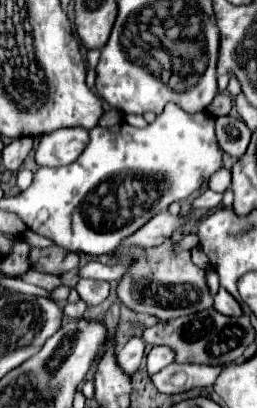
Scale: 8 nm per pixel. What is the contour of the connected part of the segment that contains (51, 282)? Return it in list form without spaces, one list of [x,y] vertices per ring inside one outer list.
[[[28,270],[24,276],[22,276],[22,280],[32,280],[32,284],[36,284],[36,286],[40,286],[40,288],[44,288],[46,292],[52,292],[54,288],[58,288],[62,282],[60,282],[60,278],[58,276],[52,276],[52,274],[44,274],[44,272],[38,272],[38,270]]]

